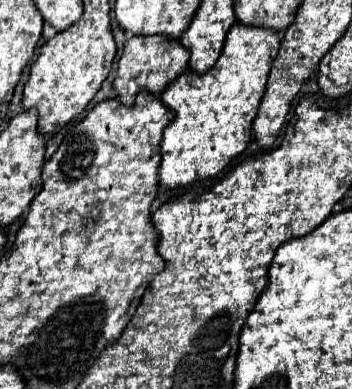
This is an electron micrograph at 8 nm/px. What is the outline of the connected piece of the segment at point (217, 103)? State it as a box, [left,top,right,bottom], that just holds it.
[159,24,279,190]

